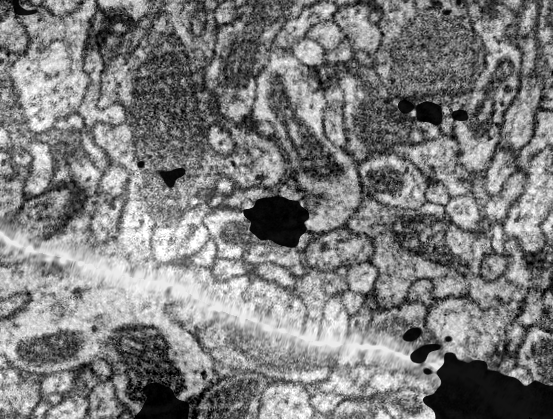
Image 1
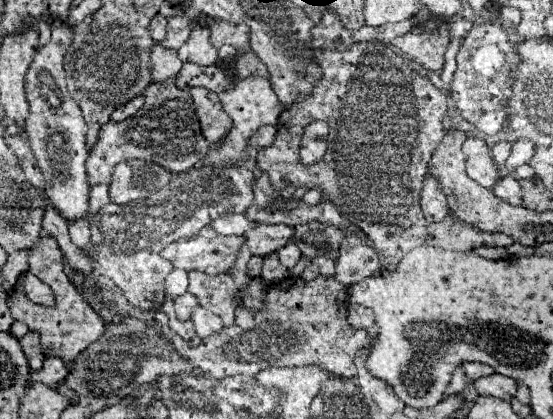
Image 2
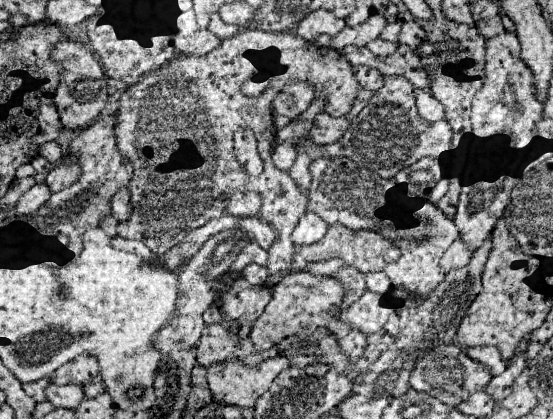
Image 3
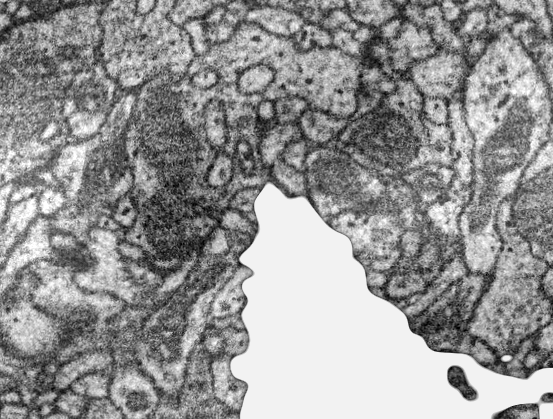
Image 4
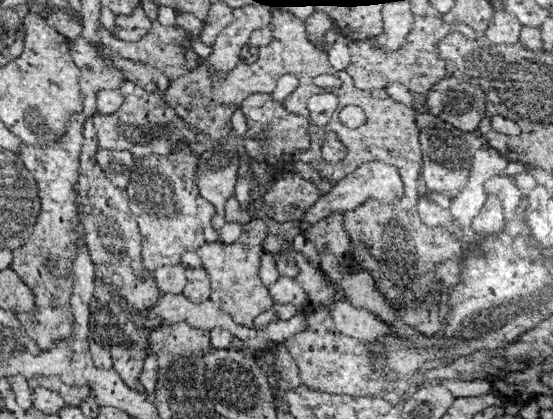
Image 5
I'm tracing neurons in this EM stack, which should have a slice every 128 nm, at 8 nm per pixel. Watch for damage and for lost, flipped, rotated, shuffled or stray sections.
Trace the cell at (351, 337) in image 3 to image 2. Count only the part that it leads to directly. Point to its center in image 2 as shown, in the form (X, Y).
(185, 329)

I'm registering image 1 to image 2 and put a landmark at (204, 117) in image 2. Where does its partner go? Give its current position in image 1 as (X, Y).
(335, 117)

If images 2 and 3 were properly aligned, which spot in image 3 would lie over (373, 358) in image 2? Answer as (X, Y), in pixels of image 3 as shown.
(179, 358)

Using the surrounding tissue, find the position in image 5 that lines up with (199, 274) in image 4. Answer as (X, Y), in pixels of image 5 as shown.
(363, 270)

